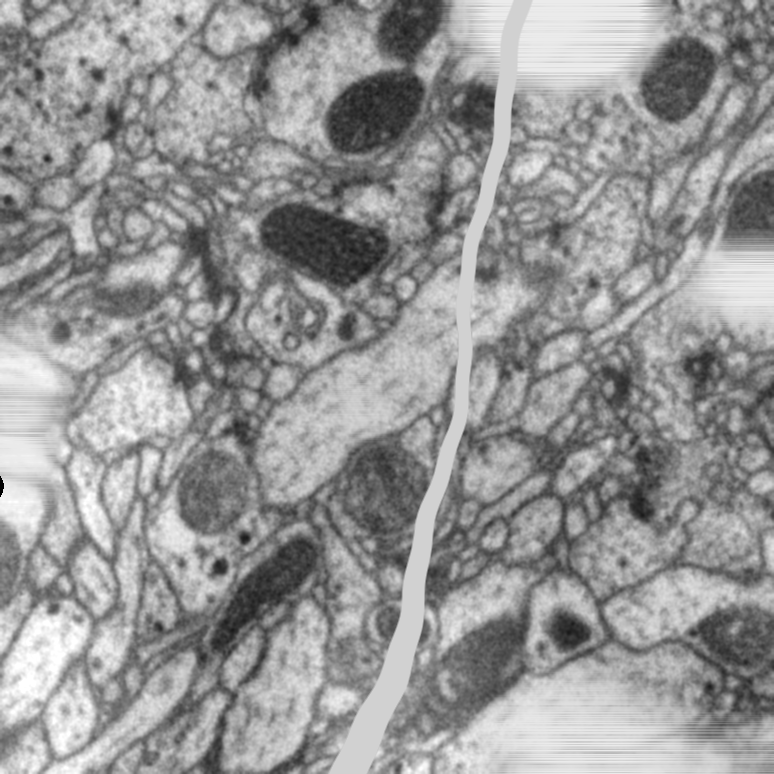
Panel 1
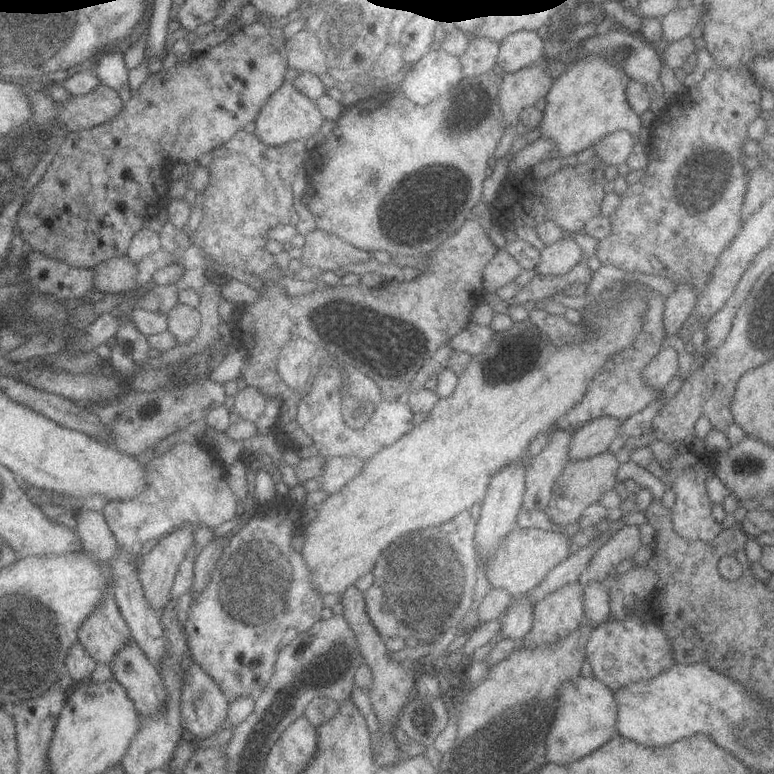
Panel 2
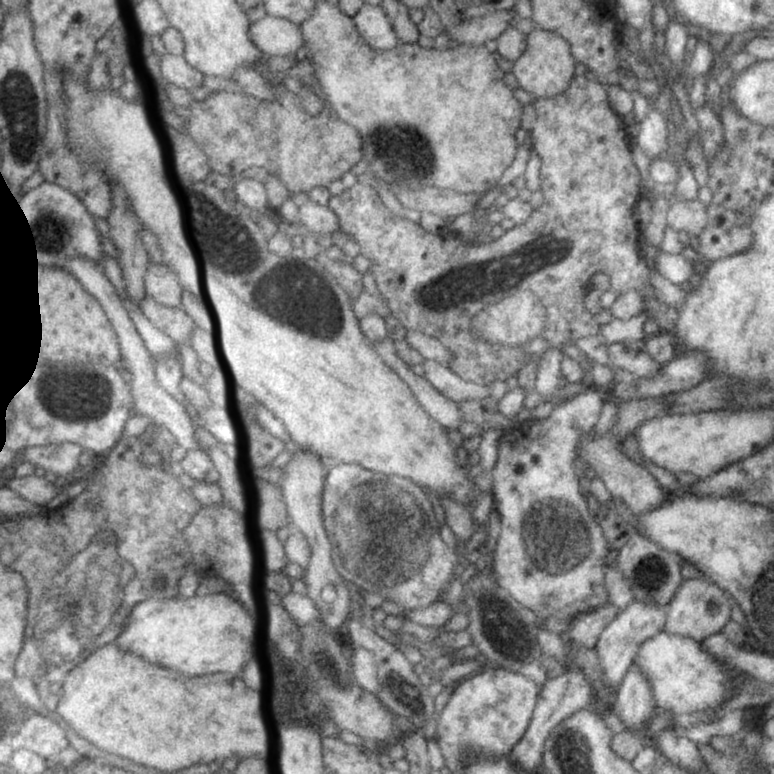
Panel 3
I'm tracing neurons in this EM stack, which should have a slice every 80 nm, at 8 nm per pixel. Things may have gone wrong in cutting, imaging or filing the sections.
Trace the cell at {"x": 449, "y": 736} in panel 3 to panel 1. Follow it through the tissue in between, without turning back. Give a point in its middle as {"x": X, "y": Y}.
{"x": 239, "y": 665}

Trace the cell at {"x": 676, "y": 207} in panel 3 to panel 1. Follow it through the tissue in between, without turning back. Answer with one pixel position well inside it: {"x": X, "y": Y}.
{"x": 58, "y": 193}

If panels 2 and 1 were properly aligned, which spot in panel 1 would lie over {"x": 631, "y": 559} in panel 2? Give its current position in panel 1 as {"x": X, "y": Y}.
{"x": 613, "y": 462}

